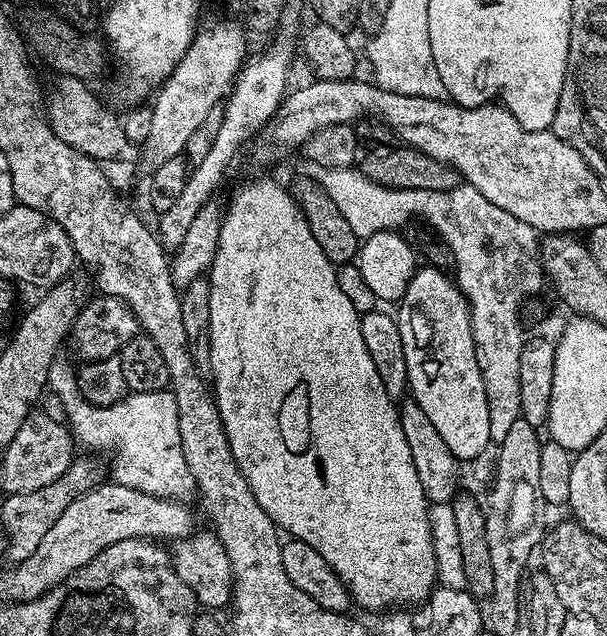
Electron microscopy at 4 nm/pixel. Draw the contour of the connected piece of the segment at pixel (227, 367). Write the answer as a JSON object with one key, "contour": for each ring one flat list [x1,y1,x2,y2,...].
{"contour":[[274,180,248,181,247,184,231,198,230,205,227,206,226,212,224,208,224,215,221,217,221,221,220,240,216,246,214,260,210,263,208,269,208,279,210,282,210,293,208,294,210,367,208,372,212,377,214,401,218,403,220,418,224,426,224,434,228,434,228,446,232,448,232,458,236,458,236,462,240,466,240,470,244,474,248,486,252,486,252,494,256,498,256,502,260,502,264,514,268,514,268,518,272,518,272,522,277,524,279,529,281,529,287,537,300,539,300,541,312,546,312,548,324,558,324,561,328,562,328,566,342,579,344,586,350,592,351,601,353,601,355,605,358,606,359,604,362,608,382,608,381,610,389,609,391,606,421,605,423,601,429,597,430,593,434,591,438,578,438,553,436,551,436,536,432,531,432,508,425,494,422,493,420,478,416,475,416,466,412,463,412,450,408,450,408,438,404,438,404,430,402,429,402,422,399,416,399,405,396,403,396,400,388,394,388,390,384,388,384,383,380,380,376,365,372,362,370,354,368,354,368,347,364,344,361,330,362,317,356,310,356,306,352,306,352,302,348,302,348,298,344,295,344,290,340,290,336,266,324,254,320,242,316,242,316,238,312,238,312,230,304,218,302,208,298,204,298,201,294,199,293,195,291,195,287,189,285,192]]}

